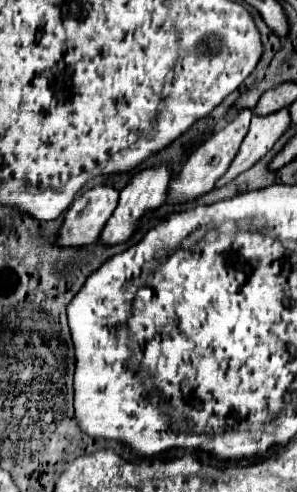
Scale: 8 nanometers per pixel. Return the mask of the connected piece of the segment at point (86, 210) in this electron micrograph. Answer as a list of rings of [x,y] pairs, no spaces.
[[[113,177],[103,185],[81,193],[65,213],[61,237],[65,237],[69,245],[89,245],[89,241],[95,241],[101,235],[103,225],[117,207],[117,201],[119,191],[113,185]]]

